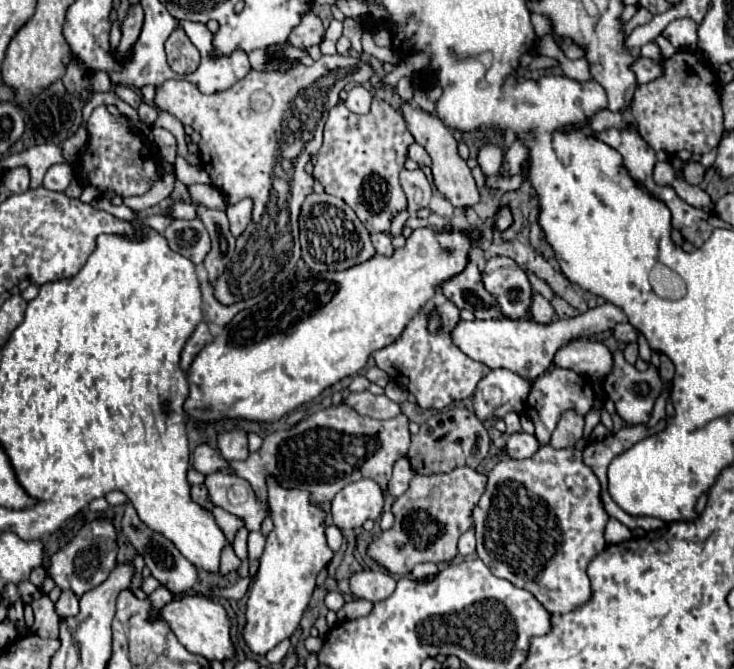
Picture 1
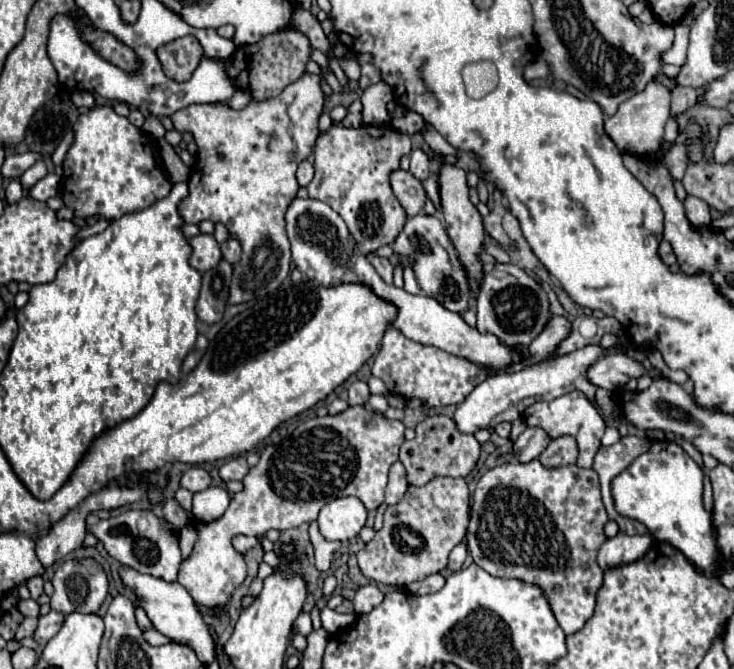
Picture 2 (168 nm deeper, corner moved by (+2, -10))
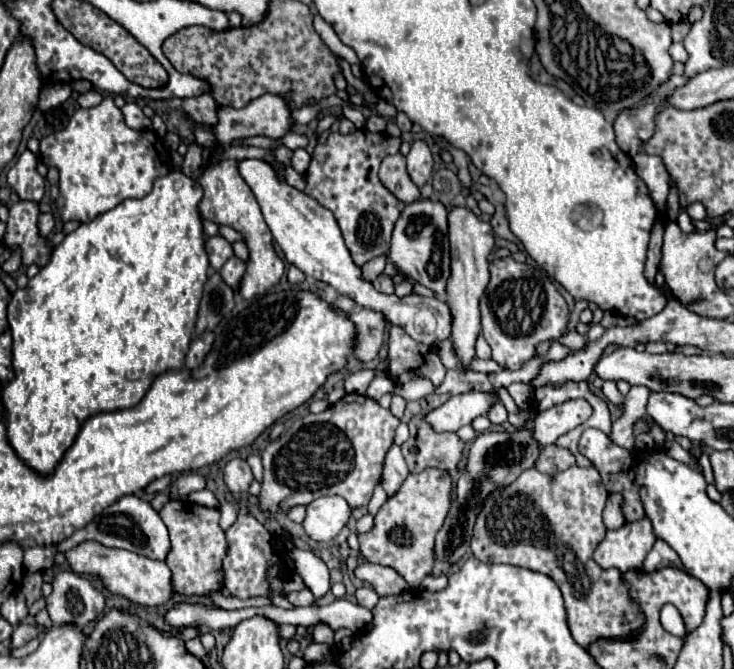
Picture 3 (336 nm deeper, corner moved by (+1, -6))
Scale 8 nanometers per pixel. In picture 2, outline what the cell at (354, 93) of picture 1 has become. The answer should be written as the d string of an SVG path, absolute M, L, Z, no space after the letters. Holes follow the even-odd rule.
M354 100L348 106L348 116L342 120L342 126L346 128L360 128L362 126L362 102Z

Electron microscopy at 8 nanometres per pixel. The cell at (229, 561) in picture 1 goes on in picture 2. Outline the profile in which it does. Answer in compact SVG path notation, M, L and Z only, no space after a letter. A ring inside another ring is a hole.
M348 406L344 412L324 418L306 420L298 426L298 438L286 438L280 444L270 444L260 454L258 466L250 468L244 478L244 490L238 492L224 516L212 522L198 524L198 540L192 548L192 554L180 562L178 582L190 592L196 606L218 608L224 606L234 590L246 578L246 563L232 545L232 536L236 534L266 534L268 530L288 530L304 522L316 520L320 508L342 496L356 496L362 500L366 510L376 510L384 502L384 488L388 480L388 468L398 460L398 450L404 442L404 424L400 420L388 420L382 412L370 412L366 406Z

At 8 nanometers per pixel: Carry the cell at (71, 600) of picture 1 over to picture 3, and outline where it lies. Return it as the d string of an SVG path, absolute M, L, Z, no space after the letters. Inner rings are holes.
M19 624L19 626L13 630L11 644L13 644L13 646L23 646L23 644L27 644L27 642L33 640L33 638L41 638L43 634L45 634L45 628L43 628L43 626Z

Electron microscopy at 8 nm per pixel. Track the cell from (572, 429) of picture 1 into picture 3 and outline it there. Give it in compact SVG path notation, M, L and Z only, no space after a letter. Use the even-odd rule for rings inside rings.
M551 444L541 450L541 454L535 462L535 468L543 474L555 474L555 472L571 468L573 464L575 464L575 456L569 450Z

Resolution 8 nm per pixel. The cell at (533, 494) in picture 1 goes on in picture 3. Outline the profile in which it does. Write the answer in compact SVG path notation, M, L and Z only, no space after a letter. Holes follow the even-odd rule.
M571 466L553 476L541 474L537 468L529 468L515 482L499 486L485 498L483 508L479 510L475 520L471 540L473 556L485 564L513 564L553 578L559 590L563 592L571 636L583 648L595 642L597 638L631 638L633 632L645 624L643 614L627 594L627 584L621 580L621 572L603 570L593 560L593 552L607 532L603 524L603 510L607 498L609 492L605 490L601 476L595 468Z

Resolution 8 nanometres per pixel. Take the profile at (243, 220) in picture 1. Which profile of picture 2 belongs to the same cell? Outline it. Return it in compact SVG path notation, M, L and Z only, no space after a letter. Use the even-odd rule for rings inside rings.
M232 236L232 238L230 238L230 242L224 242L220 248L222 248L222 256L224 256L224 260L226 260L226 262L236 264L236 262L240 260L242 250L240 250L240 244L236 242L236 236Z

